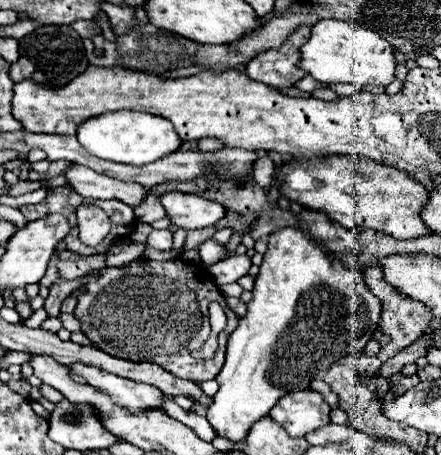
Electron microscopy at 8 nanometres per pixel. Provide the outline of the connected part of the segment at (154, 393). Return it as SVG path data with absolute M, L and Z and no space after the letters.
M71 364L69 368L73 374L83 376L89 386L111 396L115 404L127 408L133 414L147 410L163 410L163 398L159 388L151 388L147 384L139 384L133 380L123 380L111 372L103 372L87 364Z

